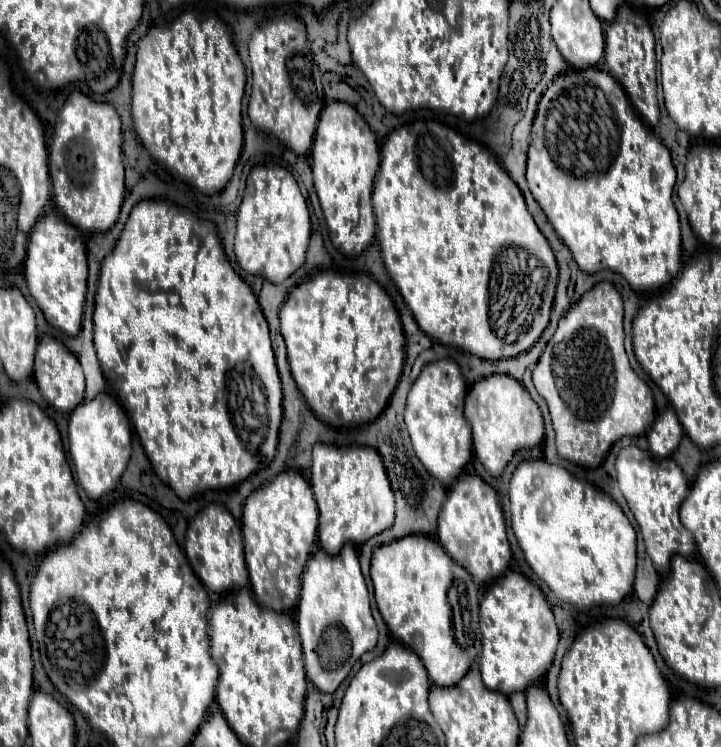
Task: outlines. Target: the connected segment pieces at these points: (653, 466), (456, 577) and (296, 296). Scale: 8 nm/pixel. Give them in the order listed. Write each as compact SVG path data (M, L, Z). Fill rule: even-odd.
M636 445L624 447L618 453L616 471L618 471L620 491L642 531L646 553L650 555L656 571L660 575L666 575L670 571L670 559L674 555L692 557L696 549L694 537L690 535L690 531L686 531L686 527L682 527L678 517L680 505L688 495L688 487L690 487L688 479L672 459L658 459L648 451L638 449Z
M406 535L378 547L372 557L370 577L376 607L390 633L424 661L434 685L450 687L468 673L482 649L478 631L478 587L474 579L470 579L470 573L454 563L436 541L426 539L430 537Z
M322 271L310 281L300 283L292 289L280 309L280 331L286 341L292 377L322 423L330 427L364 425L374 421L386 409L404 365L404 333L392 299L382 291L374 277ZM380 365L384 365L388 373L370 373L372 369L380 371Z

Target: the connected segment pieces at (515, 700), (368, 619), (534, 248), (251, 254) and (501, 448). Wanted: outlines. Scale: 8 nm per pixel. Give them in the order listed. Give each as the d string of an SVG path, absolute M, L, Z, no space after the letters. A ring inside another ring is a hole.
M522 691L514 693L508 699L510 699L510 705L512 705L512 709L514 709L516 717L518 717L520 727L524 727L526 725L526 693L522 693Z
M346 543L346 547L338 555L326 555L326 551L318 549L306 565L306 571L302 575L302 595L298 603L298 613L296 613L296 627L302 639L302 649L304 649L304 661L308 657L308 679L324 693L334 693L338 685L344 681L344 677L350 673L354 663L366 653L376 647L378 639L378 629L376 621L370 611L370 599L368 599L368 589L360 571L356 547L352 543Z
M420 121L410 129L394 131L382 145L382 161L374 181L372 203L386 271L412 311L418 327L422 327L426 335L440 341L442 345L454 345L470 355L490 361L516 357L538 341L544 327L548 325L556 293L556 259L550 245L546 243L546 237L536 227L530 211L526 211L526 203L516 183L508 177L508 173L486 147L464 139L454 129L436 121ZM420 137L424 137L424 147L430 147L430 153L420 151ZM506 243L518 243L518 247L526 247L526 251L530 251L530 255L538 255L538 259L546 263L546 271L550 271L546 273L546 295L542 295L542 319L534 319L534 327L530 327L530 331L526 331L518 343L502 343L500 339L494 339L488 315L490 267L494 267L494 255L498 255L498 247L506 247Z
M278 165L254 167L236 215L234 253L240 267L250 275L262 275L270 283L282 283L304 265L308 239L310 213L296 179Z
M490 375L478 381L466 395L464 417L472 427L474 455L492 477L498 477L506 469L516 451L538 447L544 441L544 421L540 407L510 375Z

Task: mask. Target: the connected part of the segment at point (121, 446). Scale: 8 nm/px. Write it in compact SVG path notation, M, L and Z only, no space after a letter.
M98 395L92 401L80 403L72 411L68 425L68 439L70 439L70 457L74 461L78 483L92 501L98 501L102 495L106 495L116 487L120 475L128 465L132 453L130 419L116 401L112 401L108 395Z

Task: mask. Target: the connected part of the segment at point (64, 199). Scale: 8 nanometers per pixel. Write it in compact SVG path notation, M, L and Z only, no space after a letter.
M72 93L68 97L68 101L64 103L62 111L58 113L58 121L56 121L56 127L54 127L54 137L52 137L52 143L50 143L50 177L52 177L52 187L54 187L54 201L56 205L62 209L62 215L66 219L70 219L70 223L74 223L74 227L78 227L80 231L86 231L86 233L106 233L118 219L118 213L120 213L120 205L122 205L122 199L124 199L124 163L122 163L122 135L120 135L120 117L116 113L116 109L110 105L110 103L96 103L96 101L90 101L86 95L82 93Z

